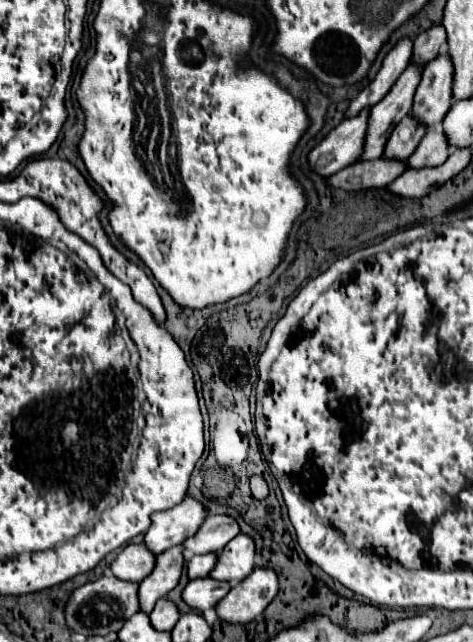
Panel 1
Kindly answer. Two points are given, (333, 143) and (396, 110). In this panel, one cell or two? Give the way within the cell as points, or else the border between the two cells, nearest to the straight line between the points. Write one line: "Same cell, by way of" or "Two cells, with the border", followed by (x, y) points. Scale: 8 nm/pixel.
Two cells, with the border (360, 160), (364, 153), (366, 134), (367, 129), (369, 128), (369, 115), (371, 114), (371, 108)

